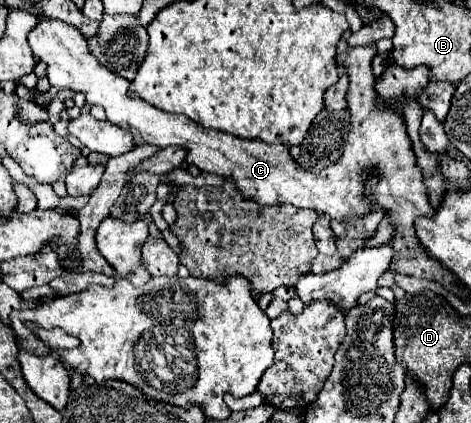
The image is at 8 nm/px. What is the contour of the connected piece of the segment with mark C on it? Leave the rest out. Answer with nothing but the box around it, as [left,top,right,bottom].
[28,17,452,285]

